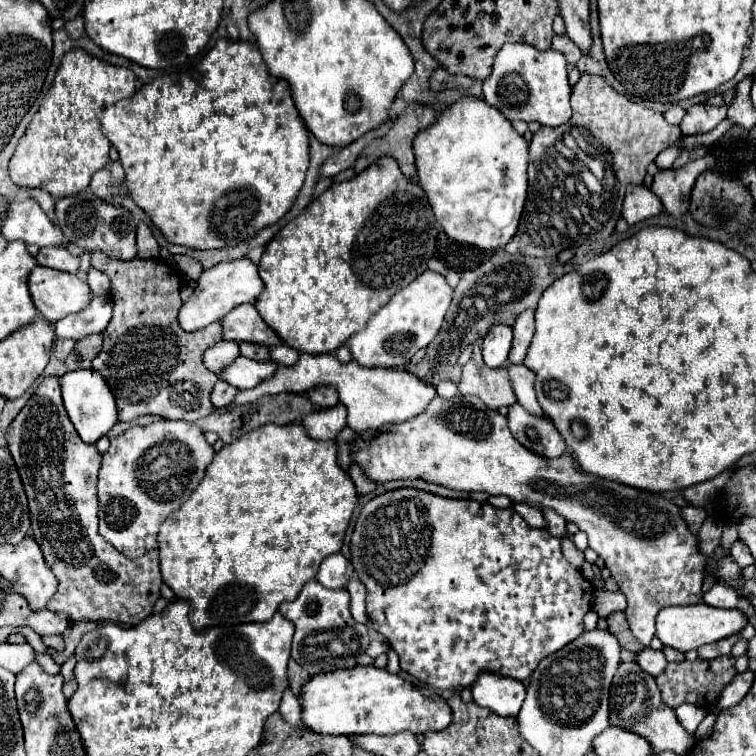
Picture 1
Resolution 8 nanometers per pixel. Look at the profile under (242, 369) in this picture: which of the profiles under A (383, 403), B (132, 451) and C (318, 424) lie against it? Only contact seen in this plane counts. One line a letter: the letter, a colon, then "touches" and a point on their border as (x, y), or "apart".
A: touches (261, 382)
B: apart
C: apart

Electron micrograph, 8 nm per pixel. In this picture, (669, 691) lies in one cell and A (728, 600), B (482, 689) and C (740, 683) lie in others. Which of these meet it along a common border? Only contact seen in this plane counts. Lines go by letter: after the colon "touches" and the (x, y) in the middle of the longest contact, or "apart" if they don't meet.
A: apart
B: apart
C: touches (721, 690)

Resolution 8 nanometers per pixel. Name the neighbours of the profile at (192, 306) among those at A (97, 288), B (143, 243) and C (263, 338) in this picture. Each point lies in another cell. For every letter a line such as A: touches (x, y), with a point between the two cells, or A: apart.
A: apart
B: apart
C: touches (236, 306)

